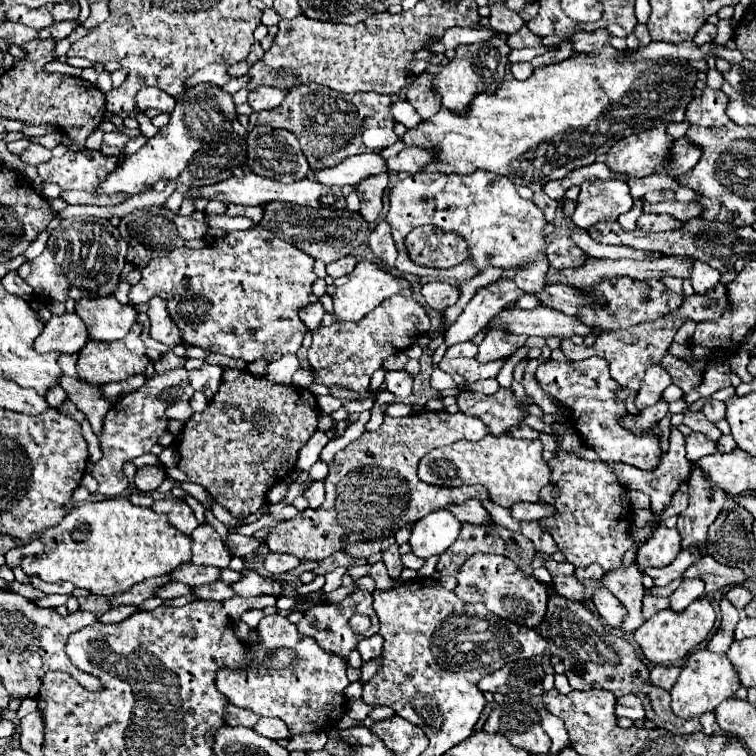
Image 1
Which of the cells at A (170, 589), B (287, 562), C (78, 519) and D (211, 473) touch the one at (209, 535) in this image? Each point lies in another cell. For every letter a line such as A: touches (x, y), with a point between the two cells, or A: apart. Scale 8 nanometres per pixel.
A: apart
B: apart
C: touches (190, 547)
D: apart

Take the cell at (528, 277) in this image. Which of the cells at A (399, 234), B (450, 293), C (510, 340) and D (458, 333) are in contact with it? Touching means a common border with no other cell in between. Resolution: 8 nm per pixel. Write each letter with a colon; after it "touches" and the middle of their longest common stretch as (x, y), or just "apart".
A: touches (526, 263)
B: apart
C: apart
D: touches (516, 285)

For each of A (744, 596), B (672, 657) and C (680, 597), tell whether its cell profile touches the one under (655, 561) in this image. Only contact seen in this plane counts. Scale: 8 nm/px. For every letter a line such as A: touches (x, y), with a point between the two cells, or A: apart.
A: apart
B: apart
C: apart

